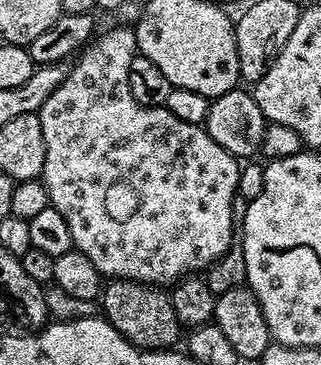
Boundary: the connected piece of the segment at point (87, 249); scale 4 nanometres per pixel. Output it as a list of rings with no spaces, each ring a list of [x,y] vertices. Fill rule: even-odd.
[[[128,26],[112,27],[109,31],[102,31],[79,52],[78,58],[71,64],[73,67],[67,68],[63,81],[46,97],[38,112],[42,121],[42,141],[46,141],[42,182],[46,185],[49,204],[58,209],[58,213],[70,227],[73,248],[90,257],[94,269],[98,269],[101,277],[108,281],[133,279],[135,283],[145,285],[175,285],[193,273],[207,272],[208,268],[217,263],[229,247],[233,246],[232,210],[235,209],[236,203],[238,204],[242,163],[235,155],[222,149],[222,145],[218,145],[218,141],[214,141],[214,137],[210,137],[203,126],[178,121],[178,117],[174,117],[174,113],[170,113],[167,106],[147,107],[134,101],[134,93],[130,93],[130,61],[138,53],[135,30]]]

